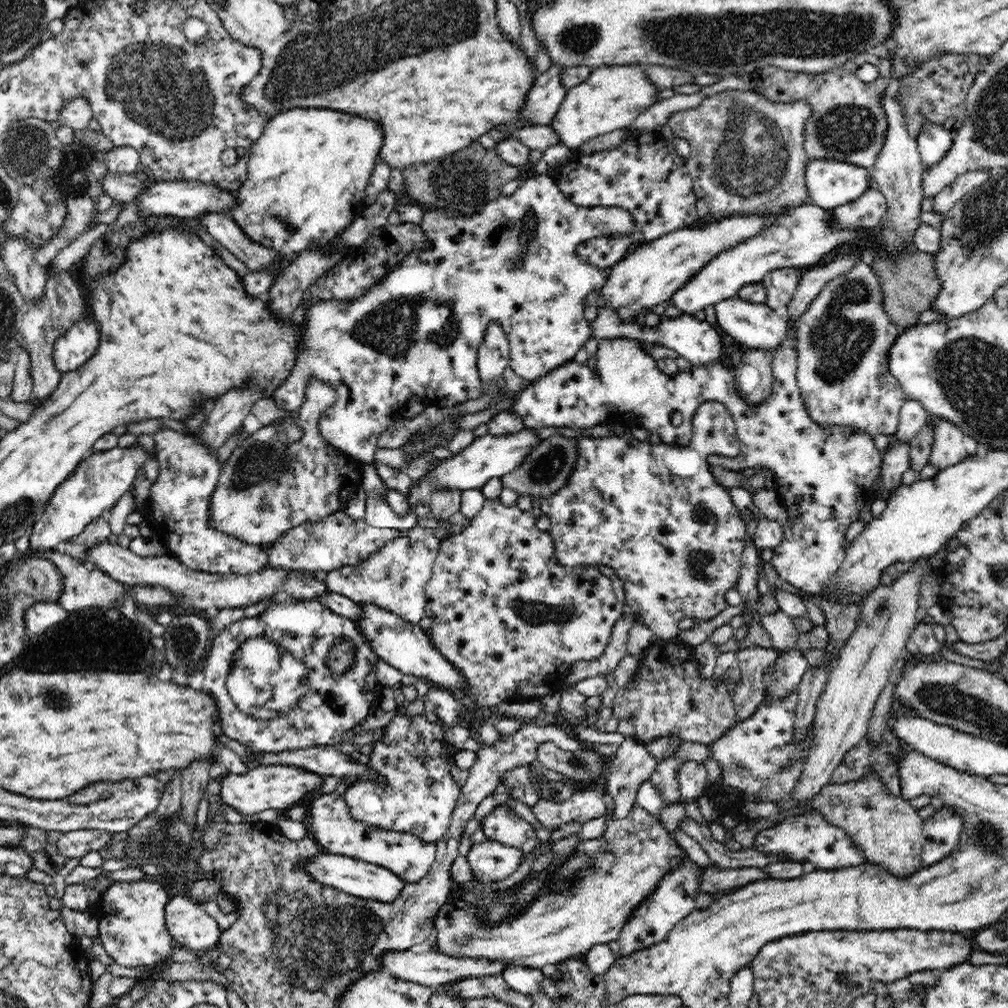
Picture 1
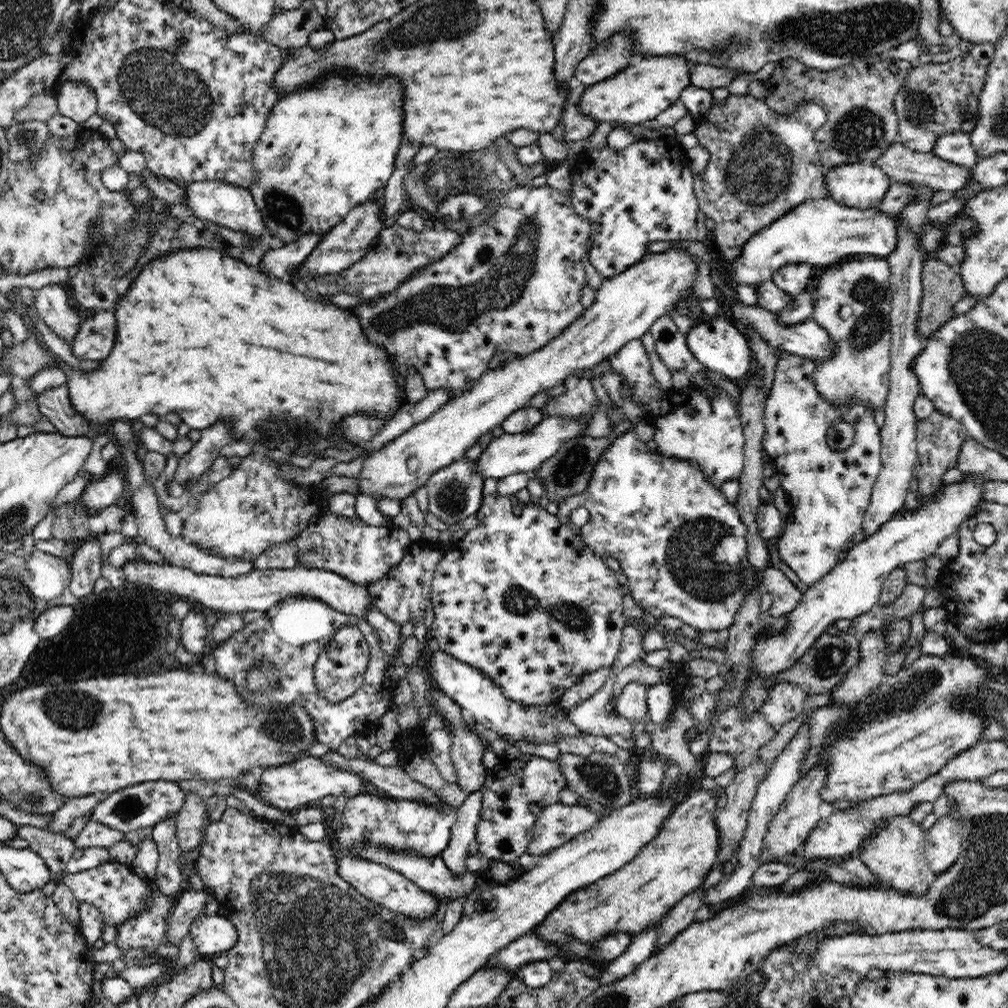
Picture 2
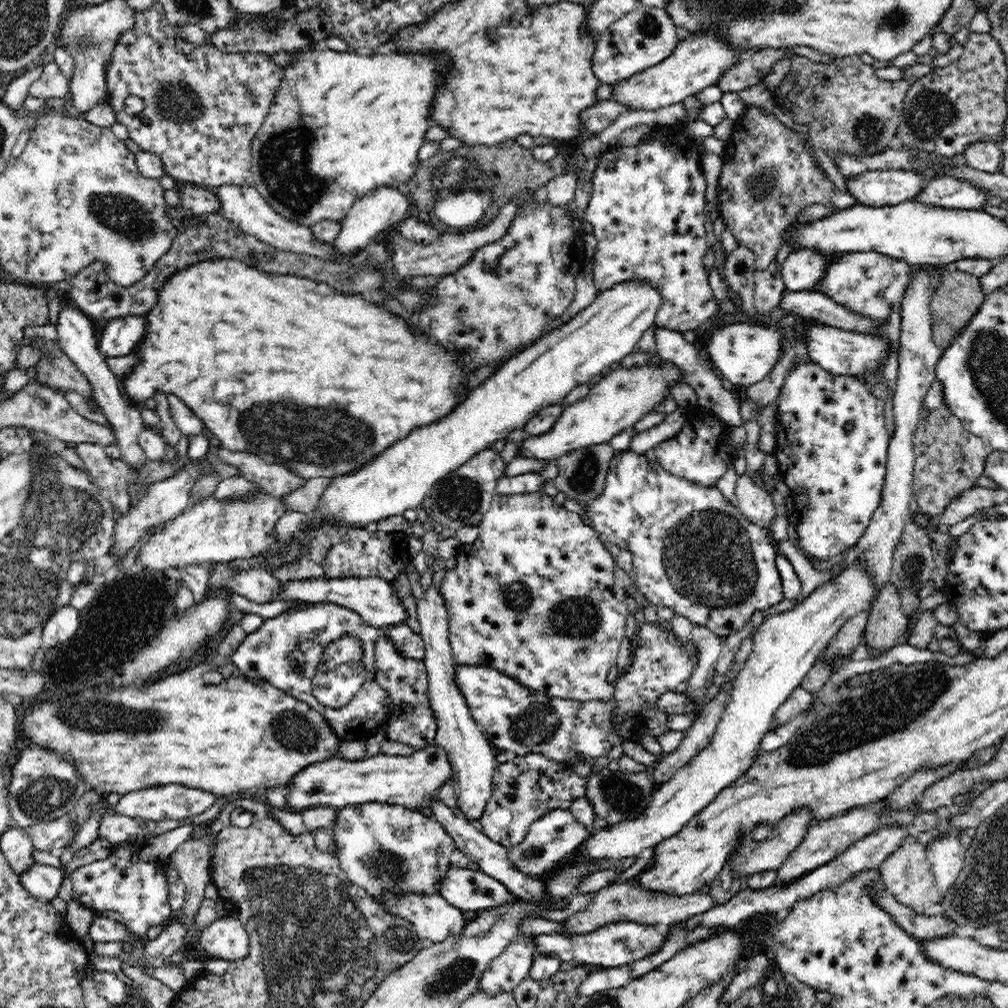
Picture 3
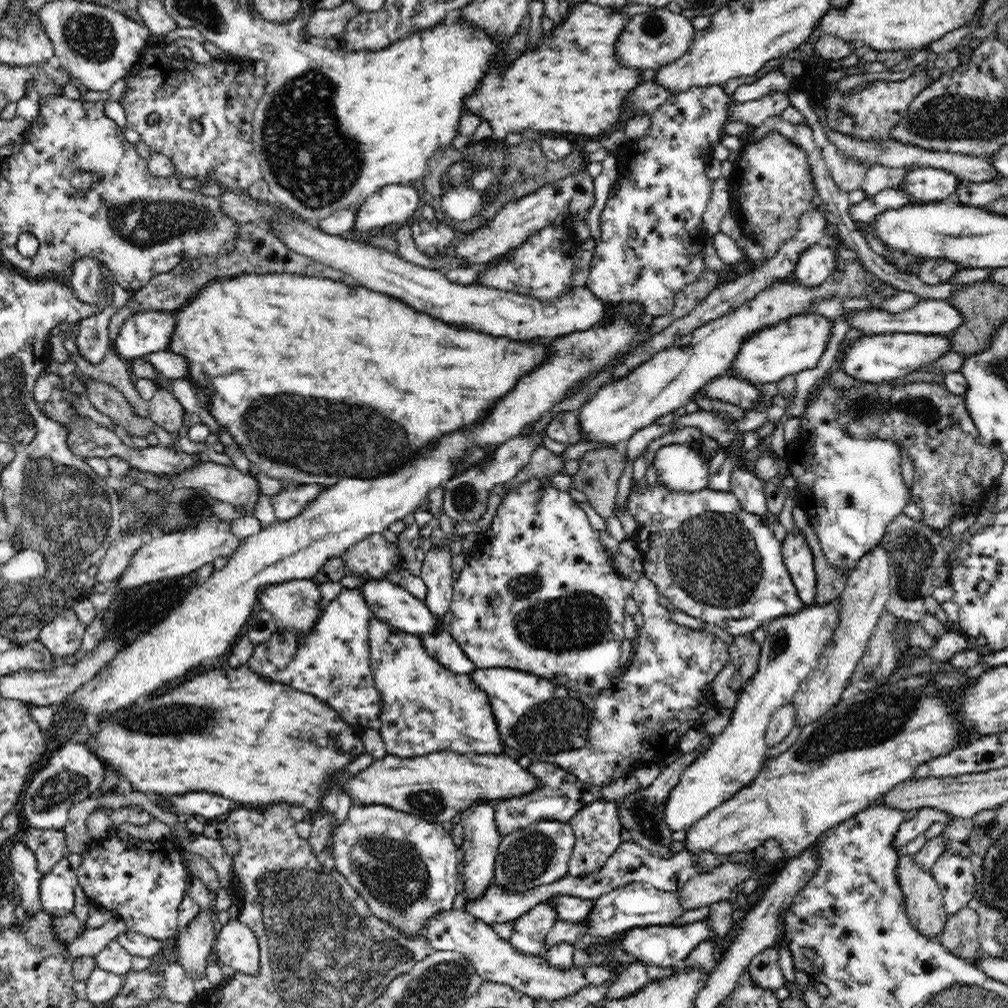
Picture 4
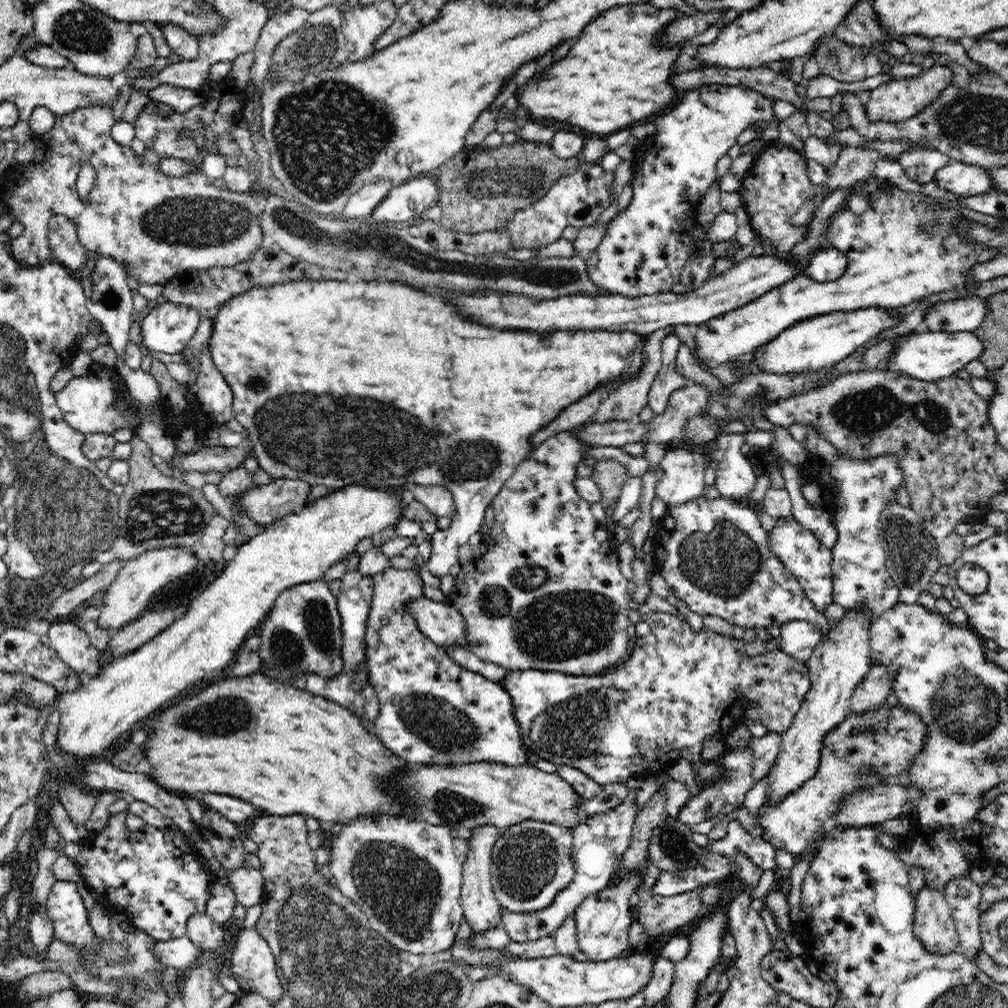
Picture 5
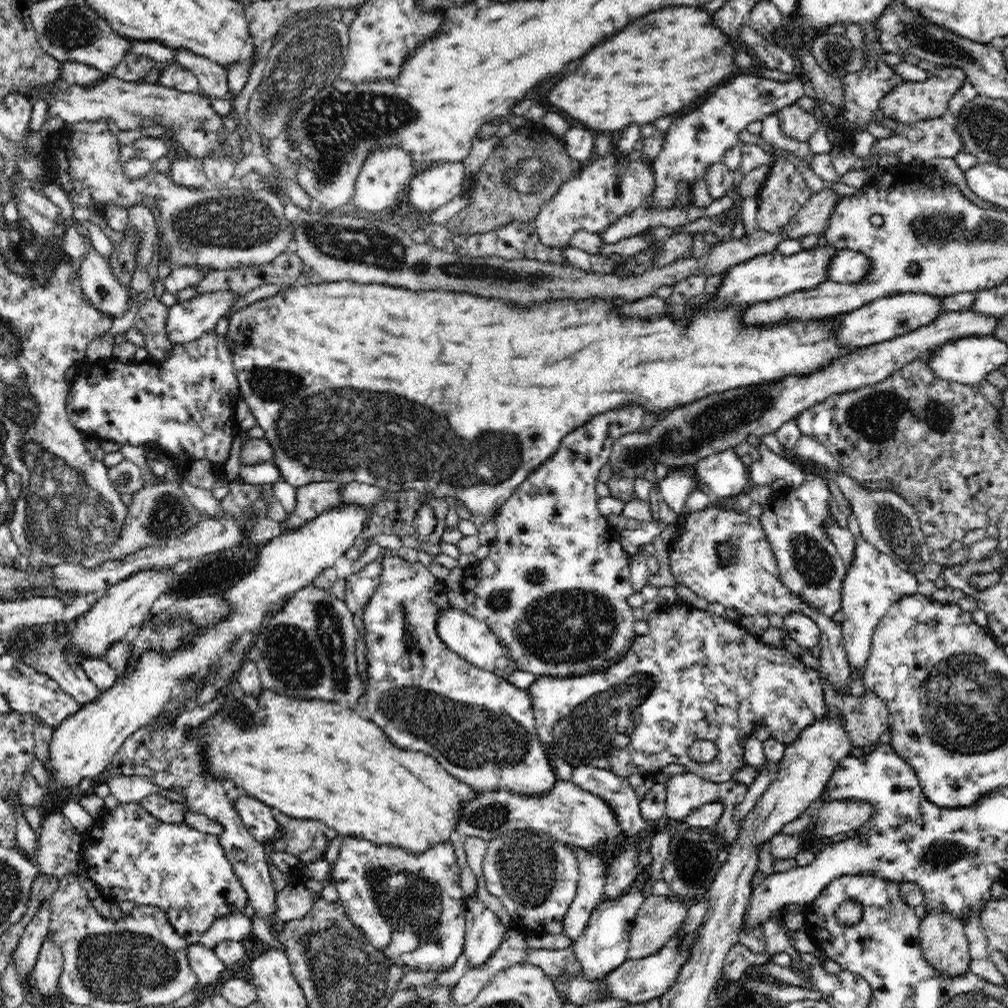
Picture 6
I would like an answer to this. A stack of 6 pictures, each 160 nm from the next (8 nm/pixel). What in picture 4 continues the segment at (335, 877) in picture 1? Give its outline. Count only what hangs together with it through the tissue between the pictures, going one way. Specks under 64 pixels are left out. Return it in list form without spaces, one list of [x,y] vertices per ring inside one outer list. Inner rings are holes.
[[[452,908],[450,911],[440,911],[427,924],[426,934],[426,939],[434,951],[458,952],[468,959],[469,963],[473,964],[475,972],[484,981],[506,984],[516,991],[531,996],[534,1000],[544,999],[548,1000],[551,1004],[560,1000],[571,999],[572,995],[575,995],[578,991],[582,991],[584,988],[602,987],[602,984],[612,982],[614,978],[617,978],[617,980],[620,978],[616,977],[616,968],[612,968],[612,966],[584,966],[584,970],[580,970],[580,968],[570,968],[570,970],[554,969],[552,965],[548,965],[548,961],[546,961],[544,955],[528,955],[518,949],[514,949],[509,941],[499,938],[498,934],[494,932],[494,929],[489,924],[472,916],[472,913],[469,913],[464,908],[459,910]]]

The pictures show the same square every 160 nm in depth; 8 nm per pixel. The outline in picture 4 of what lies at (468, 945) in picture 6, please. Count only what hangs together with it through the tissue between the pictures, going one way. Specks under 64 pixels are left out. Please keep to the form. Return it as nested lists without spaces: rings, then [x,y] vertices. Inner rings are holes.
[[[482,802],[478,806],[470,808],[466,814],[460,815],[460,822],[463,826],[463,843],[461,850],[463,856],[463,881],[465,900],[477,899],[484,894],[487,886],[494,881],[494,867],[498,846],[500,846],[502,836],[498,834],[496,821],[494,818],[494,805]]]

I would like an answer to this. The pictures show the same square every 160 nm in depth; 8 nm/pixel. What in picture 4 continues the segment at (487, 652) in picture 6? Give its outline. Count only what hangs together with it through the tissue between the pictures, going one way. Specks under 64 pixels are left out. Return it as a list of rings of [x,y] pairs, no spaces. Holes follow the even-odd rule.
[[[370,579],[360,586],[360,589],[367,598],[367,604],[373,616],[378,616],[380,620],[387,621],[402,632],[410,632],[414,635],[438,634],[439,628],[442,627],[442,618],[435,616],[435,613],[424,605],[424,600],[416,599],[400,585],[388,579]]]

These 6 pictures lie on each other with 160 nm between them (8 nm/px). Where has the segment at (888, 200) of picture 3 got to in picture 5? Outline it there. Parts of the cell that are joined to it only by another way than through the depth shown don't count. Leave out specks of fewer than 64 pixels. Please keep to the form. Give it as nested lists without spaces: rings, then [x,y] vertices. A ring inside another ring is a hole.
[[[961,161],[950,162],[936,169],[932,182],[939,188],[962,197],[1001,192],[995,188],[995,181],[991,180],[986,168]]]

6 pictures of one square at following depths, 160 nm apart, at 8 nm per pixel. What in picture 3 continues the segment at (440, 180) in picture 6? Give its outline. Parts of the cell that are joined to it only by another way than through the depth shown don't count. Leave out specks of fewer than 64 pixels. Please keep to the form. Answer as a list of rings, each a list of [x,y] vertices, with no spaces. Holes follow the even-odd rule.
[[[382,186],[359,198],[340,221],[341,229],[338,236],[333,240],[336,253],[340,257],[348,257],[356,253],[357,249],[366,248],[374,242],[374,237],[378,236],[382,230],[392,227],[392,224],[400,223],[414,213],[412,200],[400,193],[397,188]]]

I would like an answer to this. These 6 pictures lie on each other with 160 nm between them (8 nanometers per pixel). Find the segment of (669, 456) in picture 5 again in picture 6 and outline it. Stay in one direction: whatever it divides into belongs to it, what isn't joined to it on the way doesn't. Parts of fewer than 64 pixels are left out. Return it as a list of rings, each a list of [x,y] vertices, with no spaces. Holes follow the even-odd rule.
[[[692,467],[670,469],[668,476],[659,479],[658,485],[660,498],[678,515],[684,509],[689,495],[700,490]]]

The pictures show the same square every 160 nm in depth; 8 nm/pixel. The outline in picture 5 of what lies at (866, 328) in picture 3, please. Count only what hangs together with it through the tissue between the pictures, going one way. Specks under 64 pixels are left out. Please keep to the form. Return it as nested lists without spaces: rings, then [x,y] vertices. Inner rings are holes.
[[[958,297],[933,304],[924,315],[923,329],[930,332],[973,332],[987,313],[987,297]]]

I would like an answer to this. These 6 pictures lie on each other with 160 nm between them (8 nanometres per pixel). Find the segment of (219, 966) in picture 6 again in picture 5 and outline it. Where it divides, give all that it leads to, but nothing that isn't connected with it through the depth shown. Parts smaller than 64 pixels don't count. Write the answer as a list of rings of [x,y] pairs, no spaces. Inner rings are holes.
[[[187,937],[158,941],[156,944],[156,957],[160,958],[168,968],[178,968],[184,973],[198,962],[200,956],[202,956],[202,950]]]

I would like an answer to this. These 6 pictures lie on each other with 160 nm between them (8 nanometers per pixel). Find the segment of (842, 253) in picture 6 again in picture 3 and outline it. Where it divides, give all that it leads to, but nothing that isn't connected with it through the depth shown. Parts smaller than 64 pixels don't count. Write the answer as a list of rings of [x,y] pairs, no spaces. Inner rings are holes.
[[[812,248],[792,251],[782,264],[781,276],[789,291],[812,291],[827,271],[826,256]]]

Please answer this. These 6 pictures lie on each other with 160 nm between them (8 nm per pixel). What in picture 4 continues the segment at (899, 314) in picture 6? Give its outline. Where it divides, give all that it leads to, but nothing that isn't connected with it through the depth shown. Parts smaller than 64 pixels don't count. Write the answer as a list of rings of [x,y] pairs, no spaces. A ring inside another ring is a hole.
[[[816,313],[794,315],[776,324],[754,331],[748,335],[731,362],[731,368],[737,378],[752,385],[759,382],[775,384],[786,374],[796,374],[806,368],[814,368],[826,348],[832,322]]]

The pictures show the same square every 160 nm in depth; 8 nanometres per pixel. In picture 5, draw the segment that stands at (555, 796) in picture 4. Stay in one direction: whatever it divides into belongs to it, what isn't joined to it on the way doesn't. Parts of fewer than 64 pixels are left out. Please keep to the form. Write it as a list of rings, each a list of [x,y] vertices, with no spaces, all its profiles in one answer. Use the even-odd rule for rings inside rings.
[[[557,765],[555,772],[579,793],[579,800],[582,800],[579,808],[582,809],[584,817],[609,811],[629,795],[623,783],[598,784],[580,769]]]

